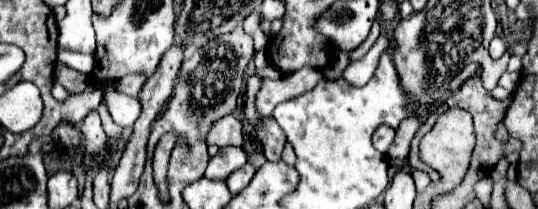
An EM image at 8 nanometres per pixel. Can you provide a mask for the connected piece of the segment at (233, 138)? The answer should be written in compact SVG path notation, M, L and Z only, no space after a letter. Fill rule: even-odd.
M233 116L221 118L219 122L213 124L211 132L207 134L207 144L215 144L219 148L223 148L223 146L243 146L241 122Z

